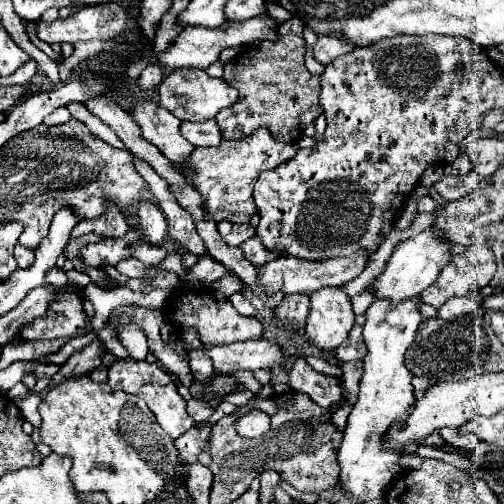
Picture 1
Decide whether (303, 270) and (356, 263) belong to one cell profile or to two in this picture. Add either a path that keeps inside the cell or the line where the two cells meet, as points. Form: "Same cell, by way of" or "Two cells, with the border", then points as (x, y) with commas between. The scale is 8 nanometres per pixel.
Same cell, by way of (330, 268)

